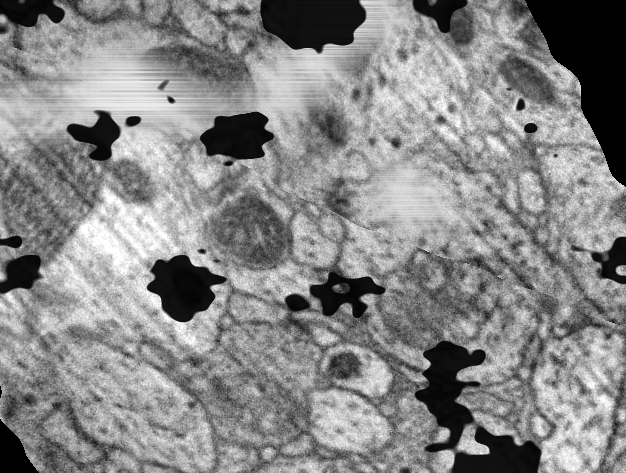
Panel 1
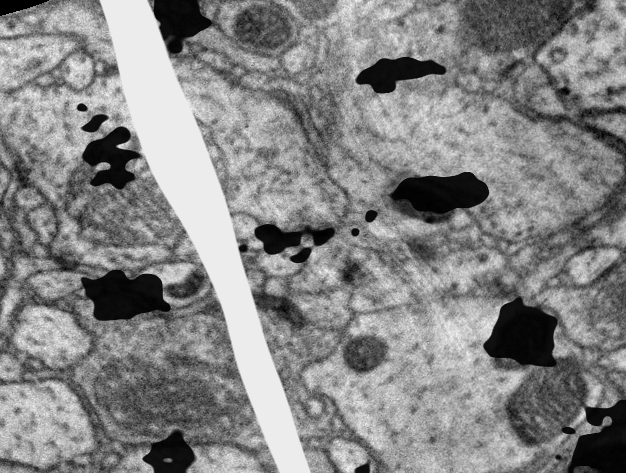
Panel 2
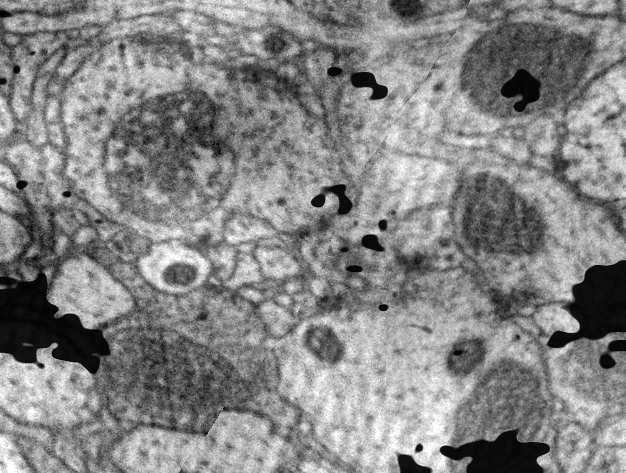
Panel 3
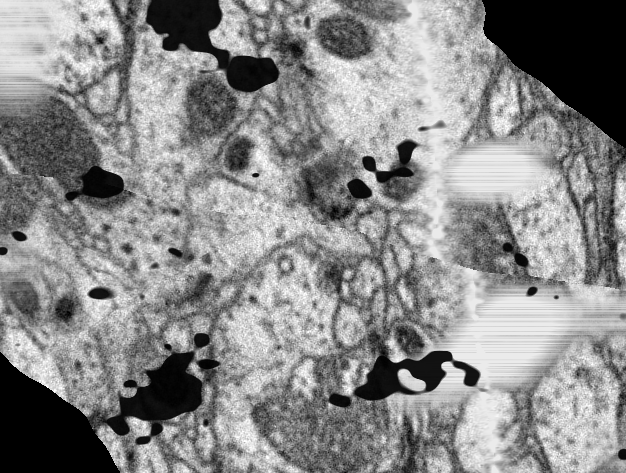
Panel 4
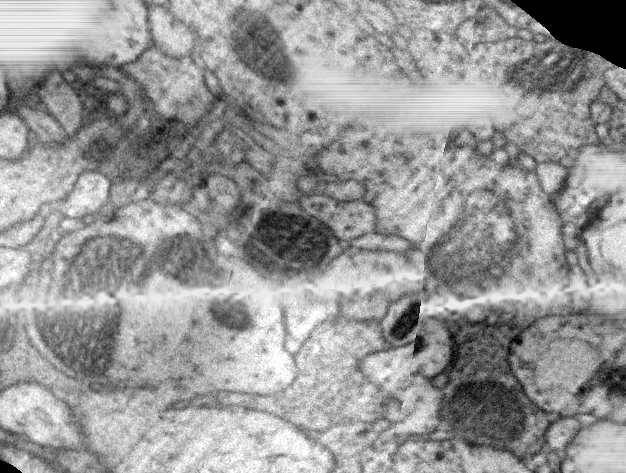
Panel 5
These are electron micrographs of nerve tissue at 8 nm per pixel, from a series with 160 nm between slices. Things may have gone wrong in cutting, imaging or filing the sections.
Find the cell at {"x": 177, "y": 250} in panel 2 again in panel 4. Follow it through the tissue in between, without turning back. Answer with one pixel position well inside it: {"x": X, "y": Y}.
{"x": 351, "y": 327}

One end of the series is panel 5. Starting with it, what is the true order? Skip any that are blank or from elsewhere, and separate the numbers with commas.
5, 1, 3, 4, 2

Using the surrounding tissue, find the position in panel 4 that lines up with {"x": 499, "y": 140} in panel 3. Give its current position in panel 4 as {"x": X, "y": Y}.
{"x": 131, "y": 138}

